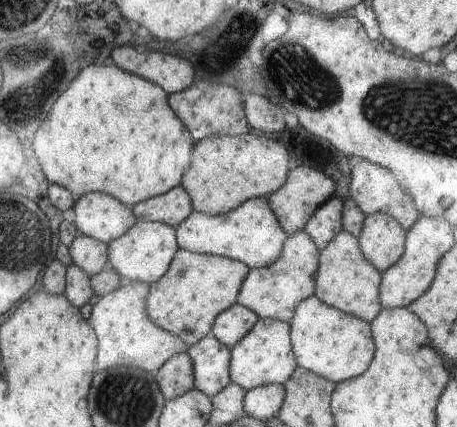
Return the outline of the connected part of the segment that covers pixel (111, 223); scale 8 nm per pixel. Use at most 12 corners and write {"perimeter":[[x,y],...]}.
{"perimeter":[[108,193],[72,207],[80,234],[110,244],[138,224],[132,206]]}

